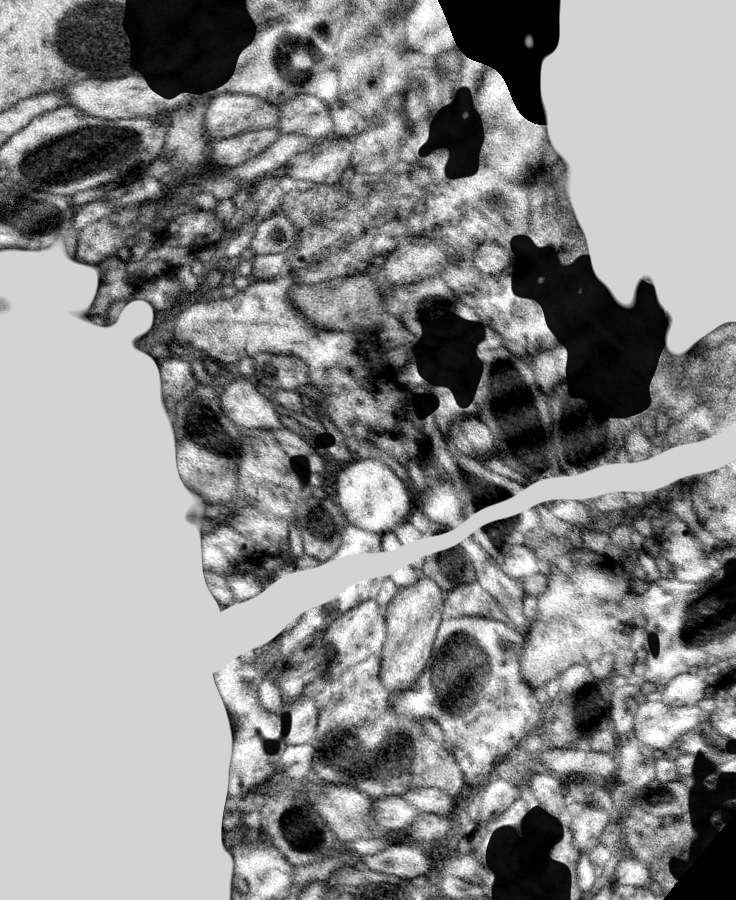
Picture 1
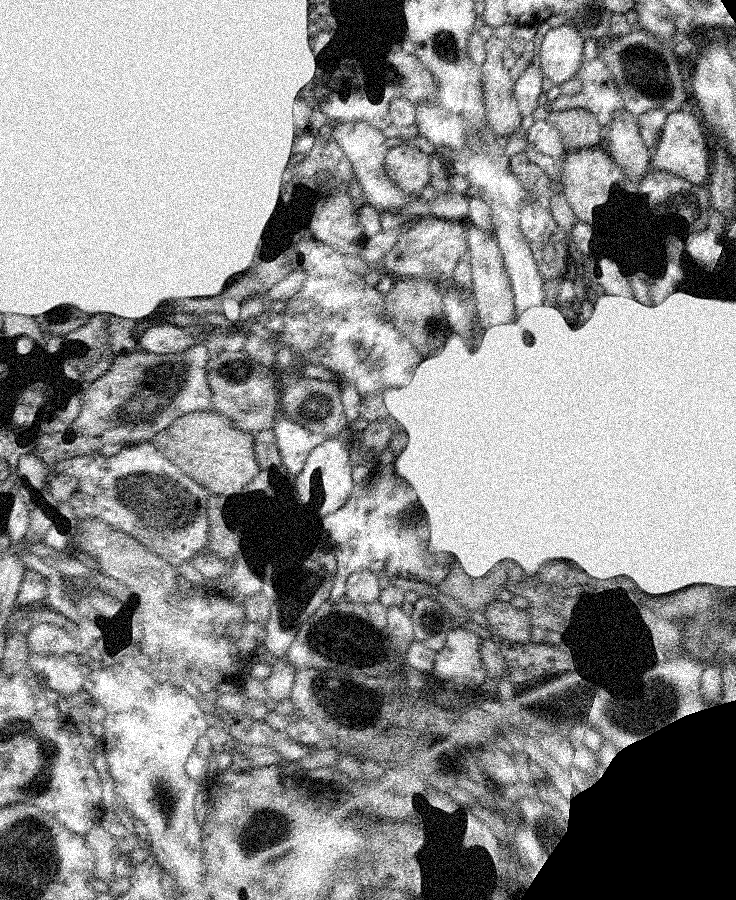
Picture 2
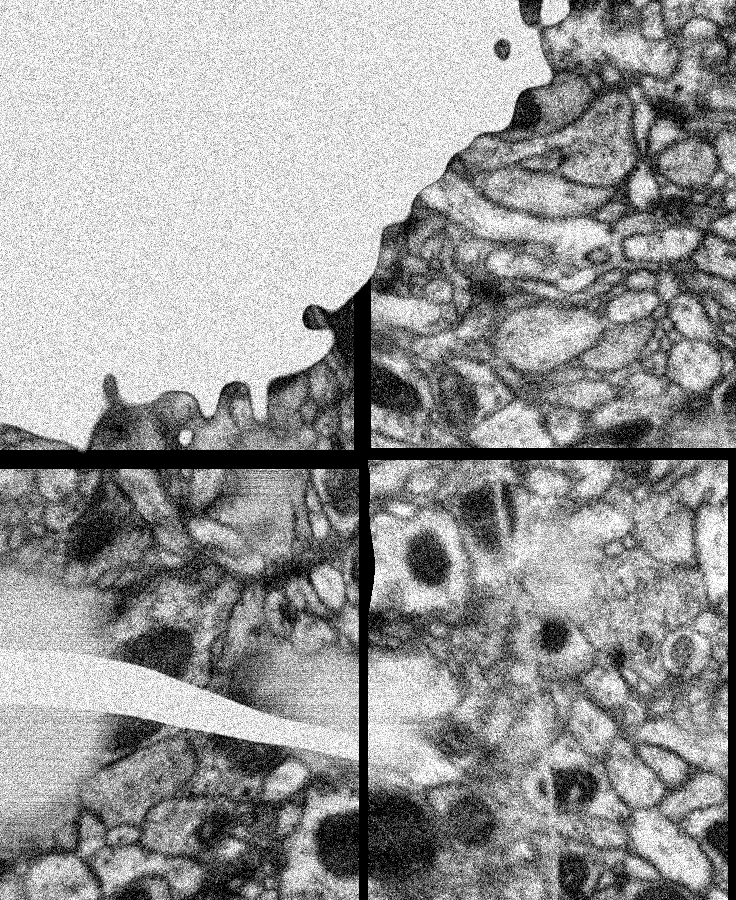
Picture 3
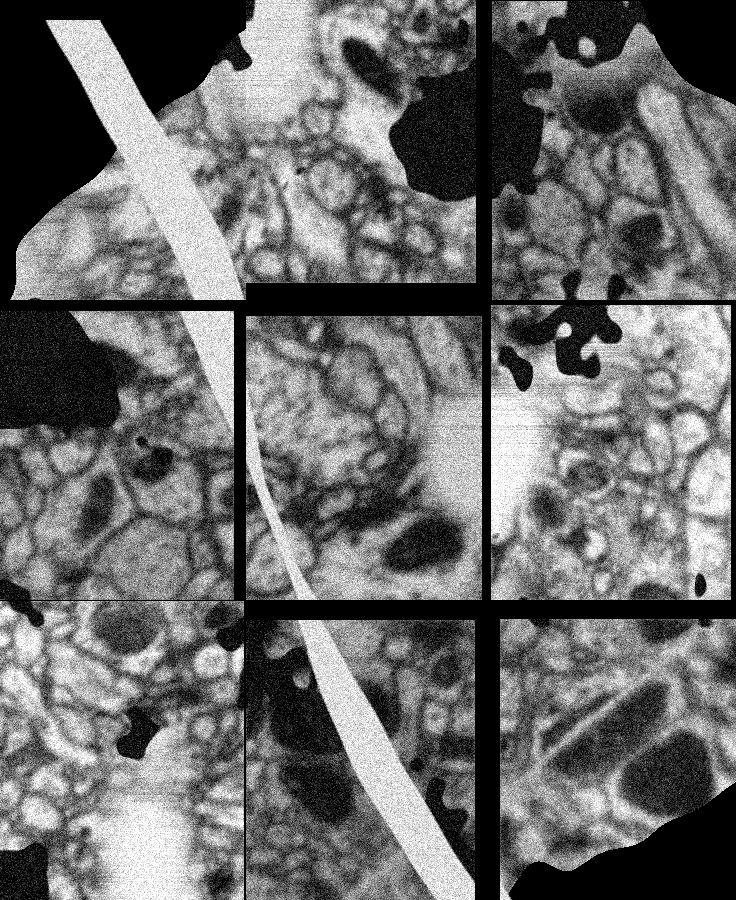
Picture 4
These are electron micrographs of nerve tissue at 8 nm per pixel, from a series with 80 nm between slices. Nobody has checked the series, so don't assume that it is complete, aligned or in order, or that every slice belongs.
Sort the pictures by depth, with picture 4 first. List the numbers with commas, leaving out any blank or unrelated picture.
4, 2, 3, 1

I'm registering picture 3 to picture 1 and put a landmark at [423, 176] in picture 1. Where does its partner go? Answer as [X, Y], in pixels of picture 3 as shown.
[534, 586]

